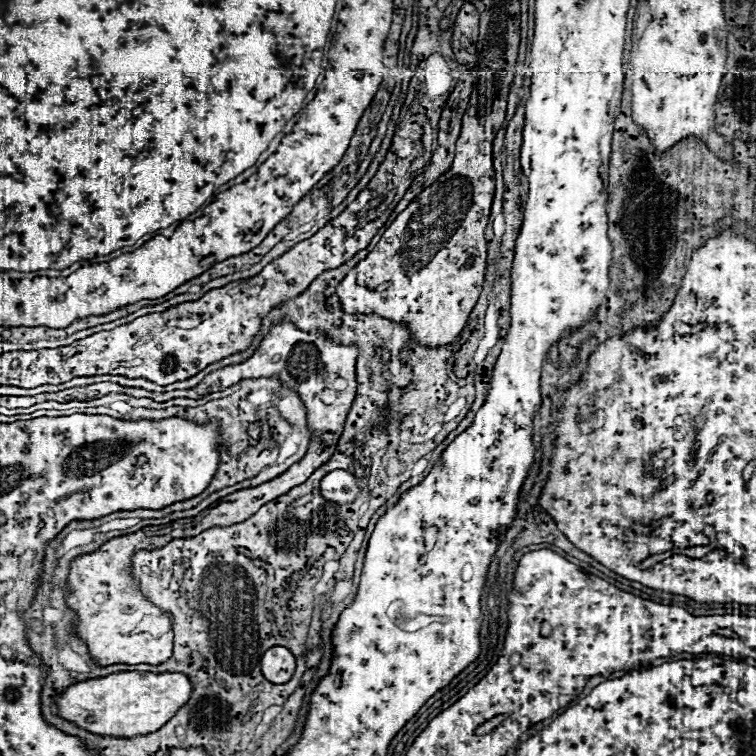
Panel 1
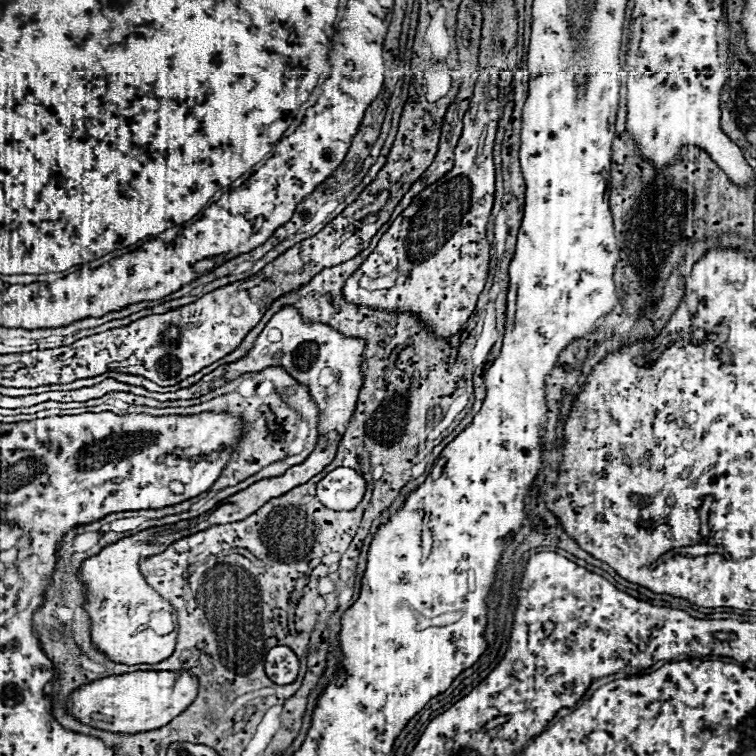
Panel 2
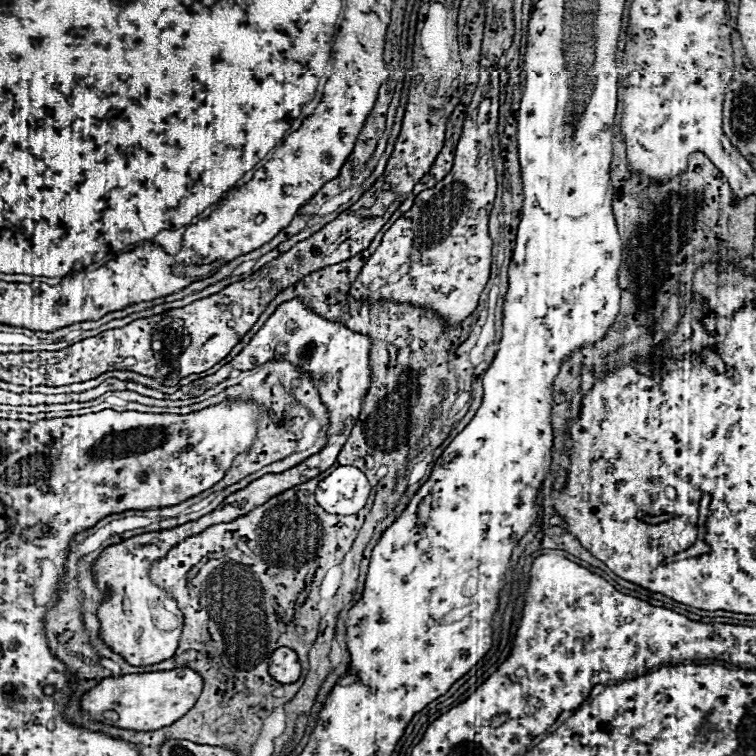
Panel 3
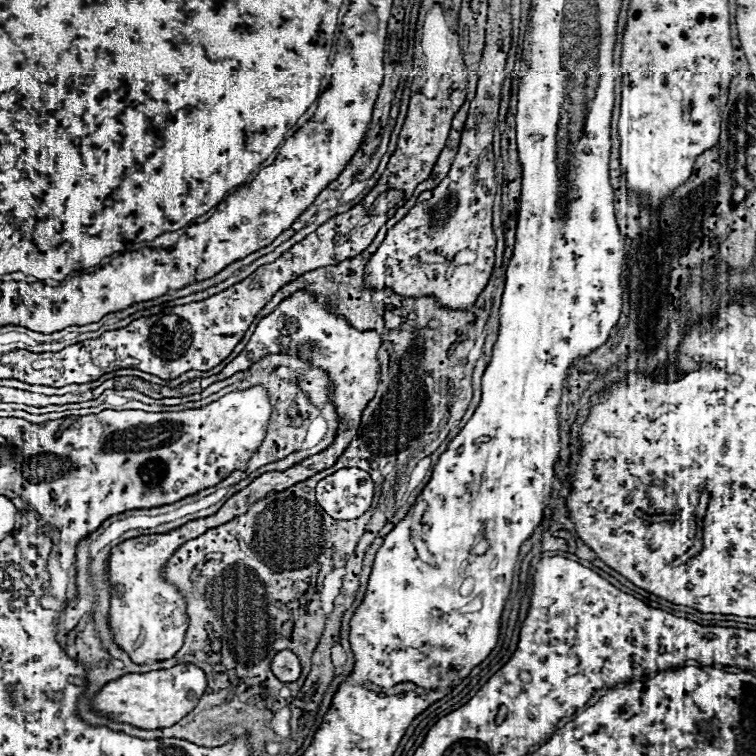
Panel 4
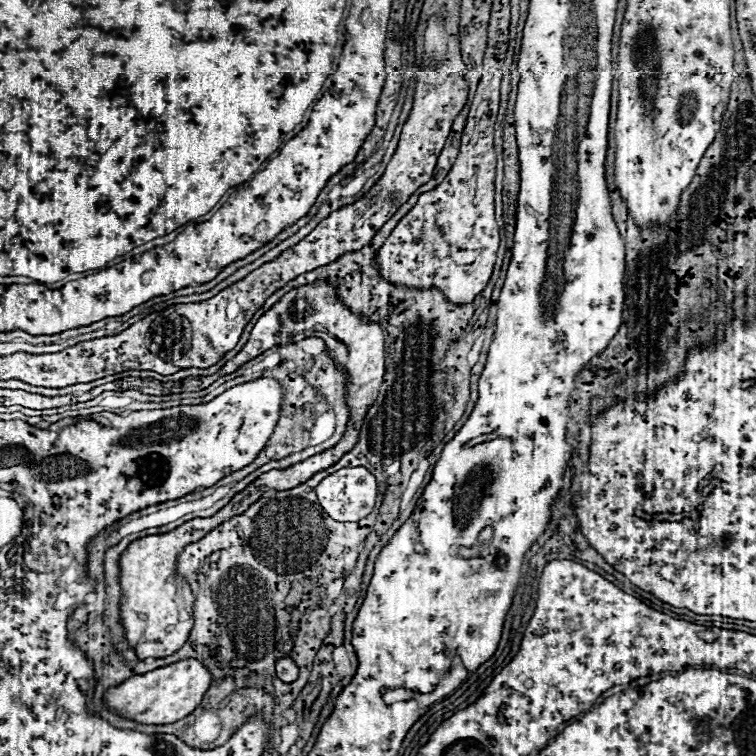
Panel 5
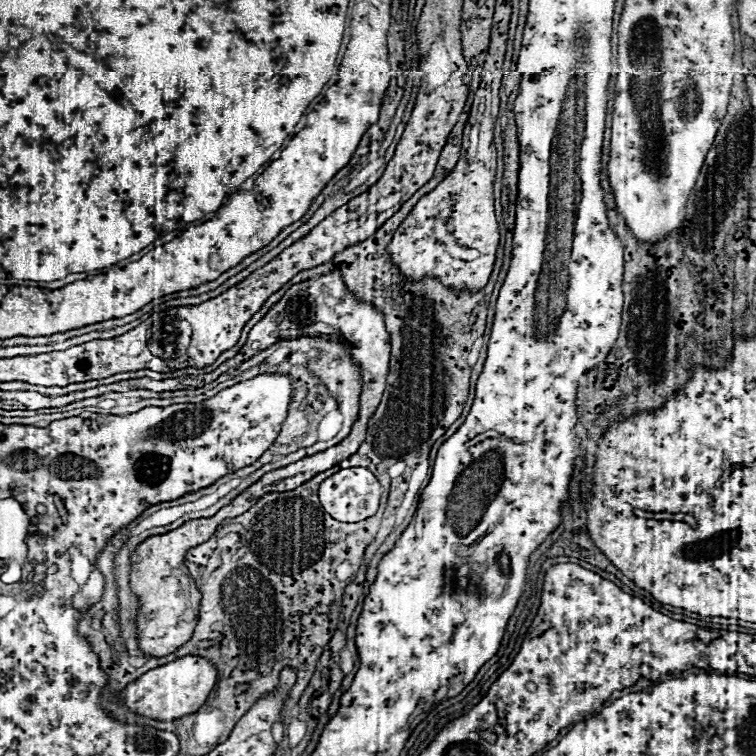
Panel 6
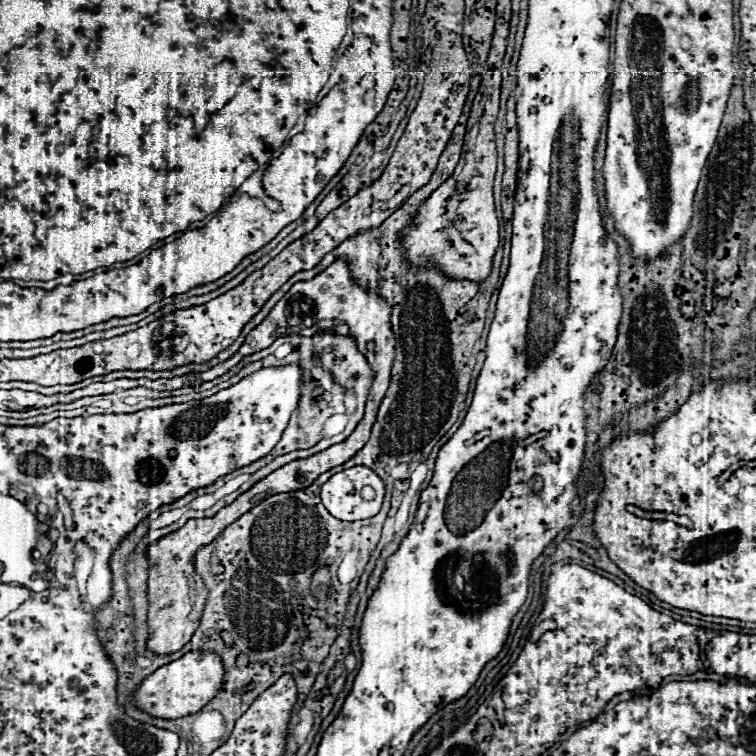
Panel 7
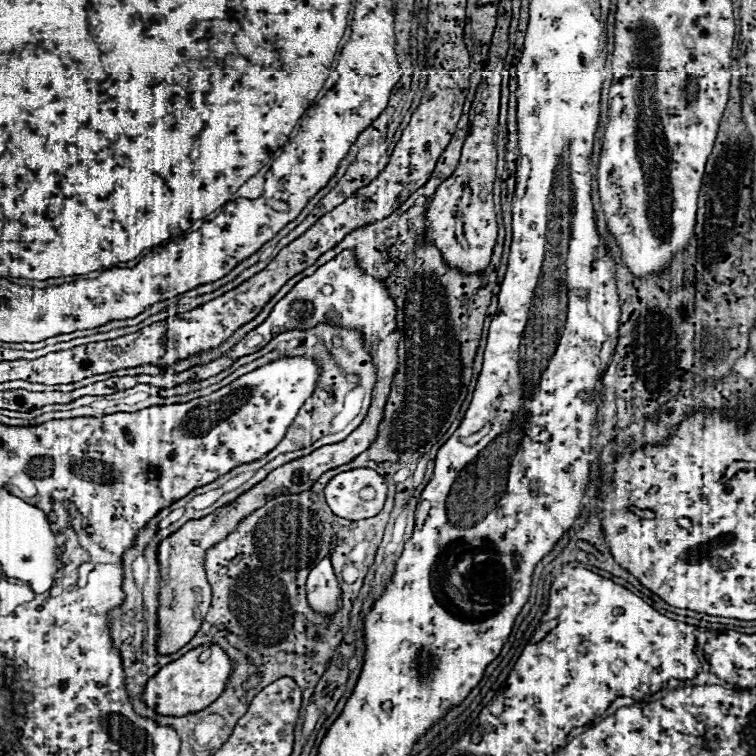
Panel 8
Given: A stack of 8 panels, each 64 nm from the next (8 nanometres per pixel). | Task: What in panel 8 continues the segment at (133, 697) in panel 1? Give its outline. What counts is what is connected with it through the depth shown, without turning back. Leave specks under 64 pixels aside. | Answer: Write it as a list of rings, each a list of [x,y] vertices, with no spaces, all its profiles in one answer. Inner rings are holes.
[[[214,644],[210,646],[212,650],[210,658],[206,662],[200,662],[198,658],[200,658],[202,648],[204,646],[198,646],[190,650],[188,654],[184,654],[182,658],[166,664],[148,680],[144,694],[142,694],[142,700],[146,702],[148,708],[152,708],[156,714],[162,714],[162,716],[186,716],[186,714],[206,708],[226,690],[226,684],[234,670],[228,654],[220,646]]]

